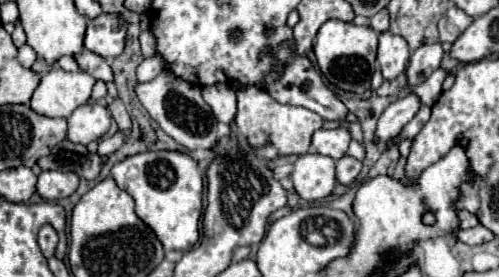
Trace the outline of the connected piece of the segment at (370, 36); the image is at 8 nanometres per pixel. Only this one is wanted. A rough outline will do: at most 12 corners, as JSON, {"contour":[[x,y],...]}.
{"contour":[[328,20],[316,34],[320,72],[362,94],[376,68],[368,26]]}

